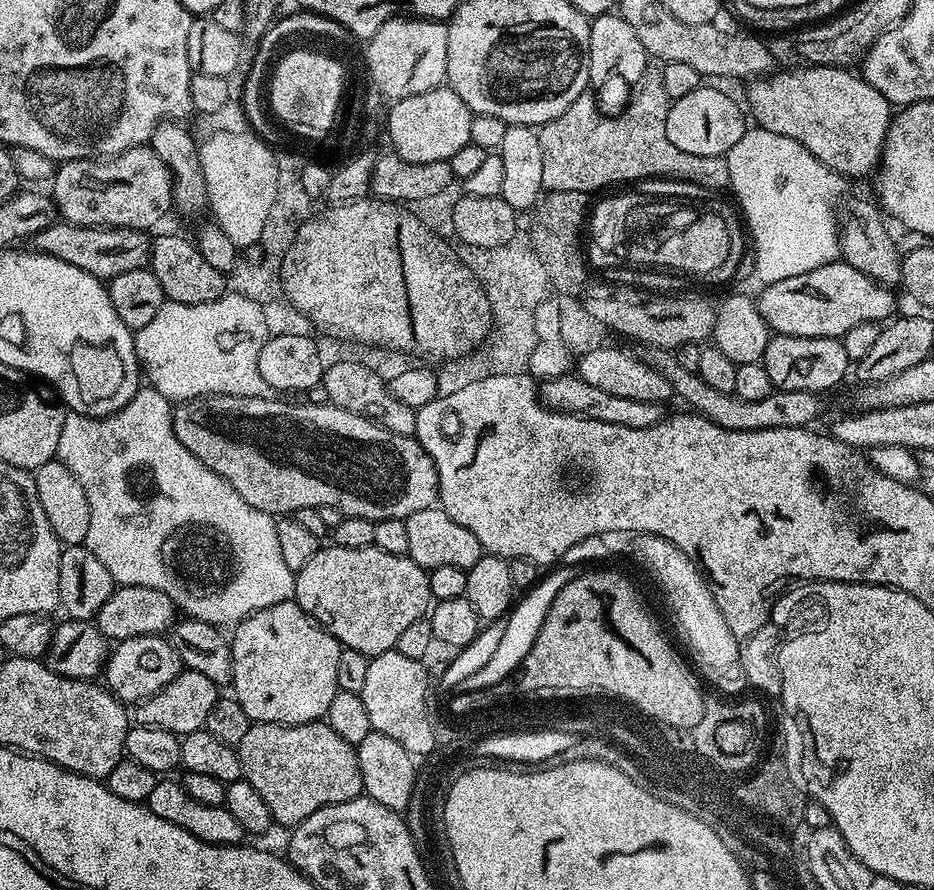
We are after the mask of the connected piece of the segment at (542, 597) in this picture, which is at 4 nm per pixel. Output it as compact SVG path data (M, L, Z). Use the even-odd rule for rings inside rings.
M565 563L563 566L556 566L551 569L549 576L541 575L537 579L533 588L527 589L515 601L514 607L509 611L503 621L504 629L500 632L500 637L496 640L496 645L492 648L492 653L488 656L488 661L481 668L476 668L464 681L458 685L459 691L482 691L484 688L494 687L496 683L502 682L520 667L520 663L530 654L530 646L534 646L534 638L538 638L538 630L542 630L542 622L546 622L546 614L562 586L566 586L578 574L578 568Z

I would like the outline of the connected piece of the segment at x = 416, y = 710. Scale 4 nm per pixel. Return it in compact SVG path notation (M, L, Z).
M393 650L371 657L368 677L360 691L362 702L366 702L366 714L370 714L372 730L394 738L413 758L428 756L436 748L436 728L428 713L428 685L428 671L420 661Z

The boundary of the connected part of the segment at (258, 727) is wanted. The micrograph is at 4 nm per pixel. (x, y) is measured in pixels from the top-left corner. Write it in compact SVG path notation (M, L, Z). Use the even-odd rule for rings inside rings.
M323 719L311 720L309 724L257 724L252 722L238 745L242 778L262 794L262 802L270 810L277 825L295 826L302 823L314 810L334 806L338 802L350 802L364 791L362 770L358 770L356 745L334 734Z

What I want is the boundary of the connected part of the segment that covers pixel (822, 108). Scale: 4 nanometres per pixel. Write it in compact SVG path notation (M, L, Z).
M821 64L811 66L799 66L800 68L788 68L785 72L773 71L771 74L761 76L749 83L747 111L751 119L759 127L770 130L770 134L782 134L786 138L794 138L818 162L822 162L830 170L834 170L839 176L851 178L851 176L864 176L875 173L880 163L880 156L884 153L884 139L888 133L888 126L892 123L894 115L888 100L874 90L864 81L863 75L854 73L848 68L831 68Z

